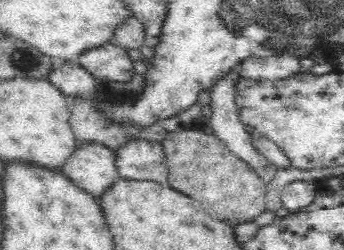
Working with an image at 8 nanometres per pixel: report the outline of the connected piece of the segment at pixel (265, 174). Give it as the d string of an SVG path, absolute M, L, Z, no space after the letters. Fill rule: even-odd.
M239 67L230 69L227 73L216 77L210 81L208 90L210 92L211 102L211 117L209 124L213 128L213 134L218 137L229 149L233 149L233 153L237 153L237 157L241 157L245 163L253 165L253 169L257 169L257 173L263 178L263 181L271 183L277 177L278 167L274 166L257 148L255 148L252 141L251 133L245 129L245 124L241 121L239 110L235 103L237 93L237 81L241 79L242 75Z

